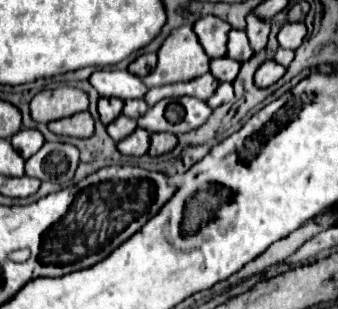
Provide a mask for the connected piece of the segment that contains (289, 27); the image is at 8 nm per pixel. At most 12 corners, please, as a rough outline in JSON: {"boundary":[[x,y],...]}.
{"boundary":[[286,22],[278,34],[282,48],[296,50],[306,36],[304,22]]}

